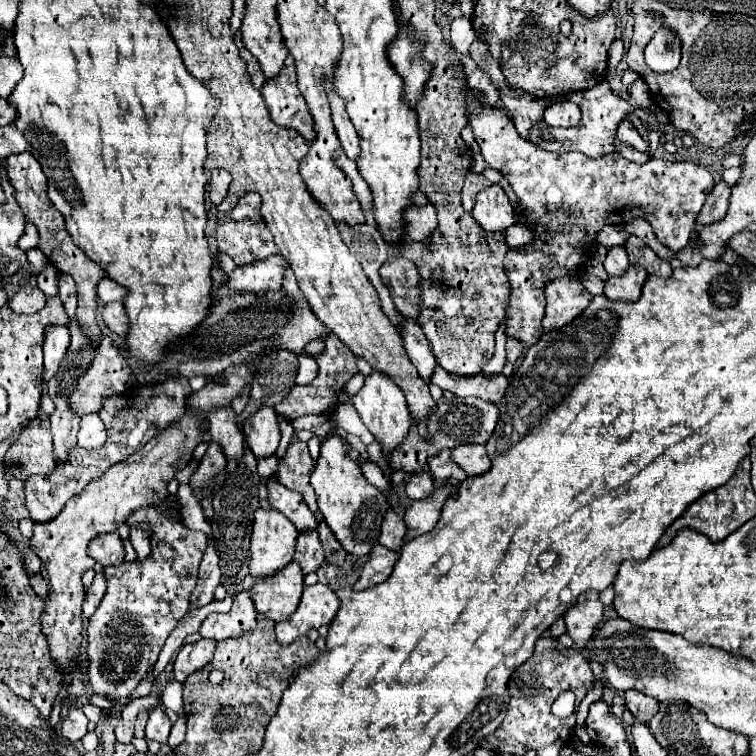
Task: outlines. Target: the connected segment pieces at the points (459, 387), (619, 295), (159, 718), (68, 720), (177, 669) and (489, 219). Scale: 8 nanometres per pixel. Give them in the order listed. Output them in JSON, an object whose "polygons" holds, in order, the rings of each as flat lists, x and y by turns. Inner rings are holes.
{"polygons":[[[437,367,431,375,431,385,439,385,443,391,451,391,459,397,479,397,497,403,507,389,507,377,503,375,463,377,447,373,443,367]],[[631,265,625,275,621,277,609,277,605,281,605,295,613,301,617,299,625,299,625,301,637,301,637,297,641,295,641,287,647,279,645,267,641,265]],[[155,707,151,713,149,713,149,721,147,721,147,739,155,739,163,745,163,751,167,749,167,737,169,737,169,731,171,731,171,719,165,715,165,711,161,711,159,707]],[[73,705,73,707,67,711,67,715,63,717,61,735,63,735,67,741,75,743,75,741,83,739,83,735,87,733,87,723,89,723,89,721,87,721,83,709,77,707,77,705]],[[199,639,195,643,183,645,173,665,175,679,183,683,193,671,205,667,213,659,213,651,215,651,215,639]],[[493,183,477,195,473,217,485,231,503,231,515,223,515,211,501,185]]]}

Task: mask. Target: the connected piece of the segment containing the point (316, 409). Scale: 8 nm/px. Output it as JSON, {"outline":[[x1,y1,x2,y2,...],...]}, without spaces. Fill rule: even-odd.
{"outline":[[329,335,325,339,325,349,318,354,312,355,314,359,319,363,319,373,317,373,317,379,313,379,313,383,309,385,293,385,293,389,289,391,289,395,279,403,275,405,275,411,287,419,295,419,295,417,301,417,301,415,307,415,307,413,323,413,323,411,329,411,335,407,337,399,337,387,345,387,345,383,349,381,349,377,353,373,357,373,357,365,355,365,355,357,353,353,349,351,349,347,345,347,345,343,341,343,337,339,337,335]]}

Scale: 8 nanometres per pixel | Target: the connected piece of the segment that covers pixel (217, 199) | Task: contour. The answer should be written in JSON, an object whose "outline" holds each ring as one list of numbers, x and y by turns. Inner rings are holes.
{"outline":[[213,169,211,171,211,179,209,179,209,199,215,205,219,205,225,199,229,183,231,183,231,175,225,169]]}

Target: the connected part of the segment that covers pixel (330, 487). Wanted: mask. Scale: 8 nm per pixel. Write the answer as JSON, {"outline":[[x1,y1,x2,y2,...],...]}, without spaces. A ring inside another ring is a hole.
{"outline":[[329,433,321,443,319,459,311,473,311,485,317,493,317,505,325,523,331,527,343,549,351,555,363,557,373,549,373,541,379,539,379,527,387,511,387,497,379,489,367,483,357,461,349,457,351,445,337,433]]}

